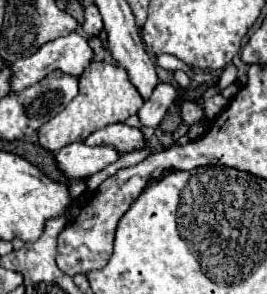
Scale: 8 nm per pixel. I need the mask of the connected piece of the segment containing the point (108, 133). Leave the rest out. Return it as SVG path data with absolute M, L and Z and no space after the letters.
M111 124L111 126L105 126L97 132L93 132L87 140L85 140L87 146L99 146L99 144L109 144L113 148L117 148L121 154L125 152L131 152L135 148L141 148L143 146L143 134L141 130L137 128L129 128L125 124Z

